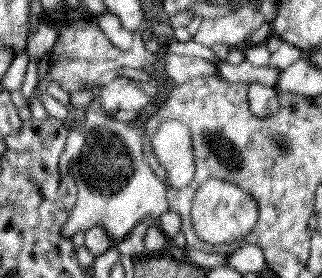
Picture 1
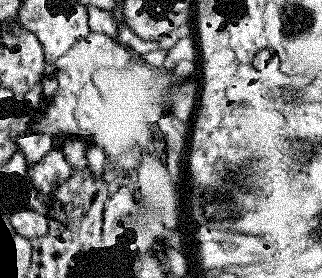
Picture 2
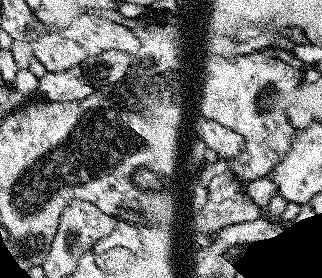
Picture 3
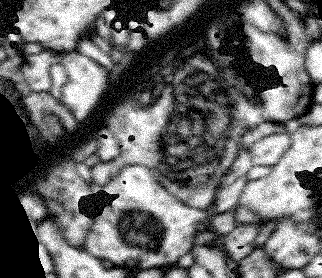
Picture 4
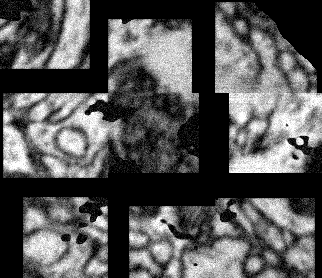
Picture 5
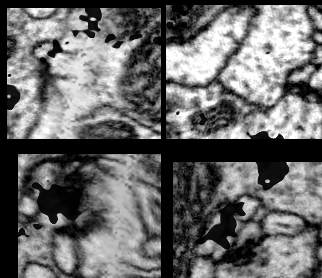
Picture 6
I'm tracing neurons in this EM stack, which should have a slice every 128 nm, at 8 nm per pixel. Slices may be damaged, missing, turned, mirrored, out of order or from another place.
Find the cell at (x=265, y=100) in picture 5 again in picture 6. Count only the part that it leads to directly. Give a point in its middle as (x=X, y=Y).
(x=276, y=222)

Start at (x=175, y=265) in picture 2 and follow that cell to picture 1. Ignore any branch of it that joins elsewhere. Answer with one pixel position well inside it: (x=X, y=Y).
(x=133, y=246)

